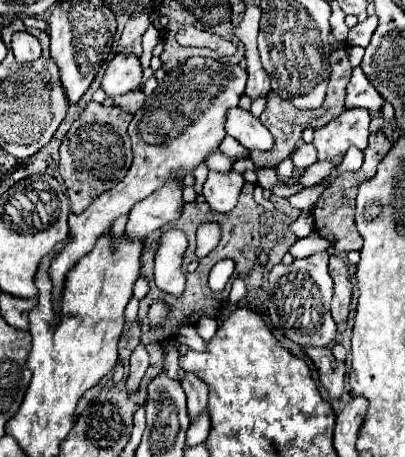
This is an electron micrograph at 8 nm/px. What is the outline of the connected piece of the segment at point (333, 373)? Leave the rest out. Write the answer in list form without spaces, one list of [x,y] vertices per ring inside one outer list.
[[[317,347],[317,349],[305,349],[305,355],[315,363],[321,385],[329,391],[333,399],[339,399],[345,387],[345,363],[337,361],[329,347]]]

